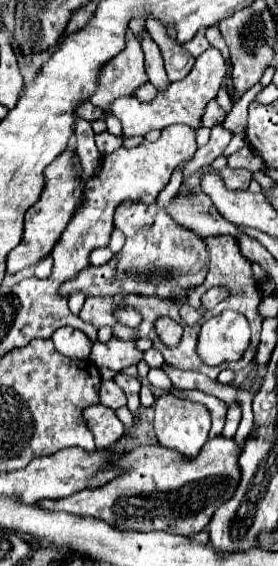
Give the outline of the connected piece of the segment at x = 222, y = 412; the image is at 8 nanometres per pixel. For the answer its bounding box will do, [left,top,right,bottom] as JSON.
[169,387,227,437]

